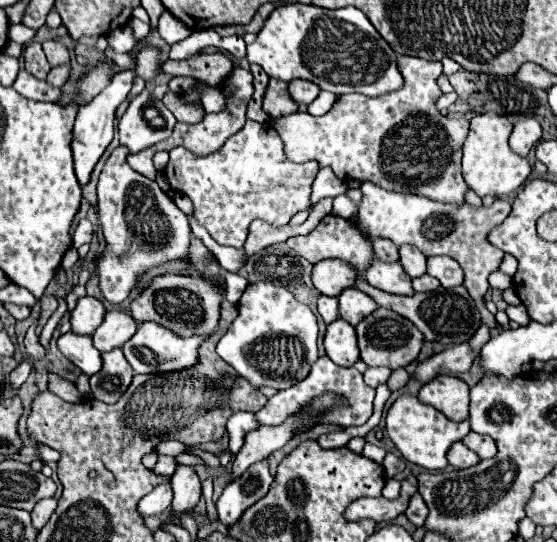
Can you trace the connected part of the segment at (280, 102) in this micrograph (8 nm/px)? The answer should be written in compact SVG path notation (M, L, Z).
M270 78L268 88L264 92L264 100L262 100L262 110L270 118L280 118L280 116L296 112L298 104L294 104L294 100L290 98L288 84L282 84L282 80Z

